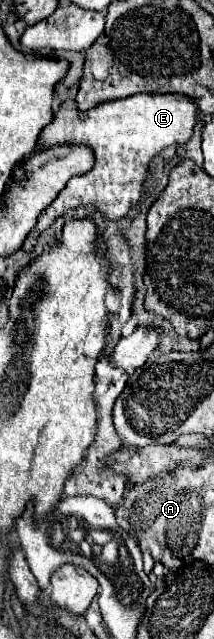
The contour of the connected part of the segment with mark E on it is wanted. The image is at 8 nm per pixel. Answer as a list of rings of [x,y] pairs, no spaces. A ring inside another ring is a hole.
[[[136,93],[118,101],[106,101],[94,109],[90,109],[88,113],[80,113],[76,109],[76,101],[66,101],[60,111],[54,115],[54,121],[50,125],[44,127],[42,135],[40,135],[40,143],[38,149],[46,149],[46,147],[54,147],[54,145],[62,145],[62,143],[84,143],[90,145],[94,149],[96,155],[96,165],[90,173],[82,175],[82,177],[72,177],[68,181],[68,185],[60,191],[60,195],[50,203],[50,207],[38,217],[36,227],[32,229],[32,233],[28,235],[28,239],[24,241],[24,249],[32,251],[38,235],[48,229],[54,219],[58,215],[64,215],[66,209],[74,209],[74,207],[96,207],[100,209],[108,219],[120,219],[124,215],[128,215],[130,207],[140,205],[142,197],[144,197],[144,179],[148,175],[148,163],[154,155],[158,155],[162,149],[170,147],[170,145],[184,145],[194,131],[194,125],[198,123],[198,105],[194,105],[194,101],[190,101],[190,97],[186,97],[184,93]]]

